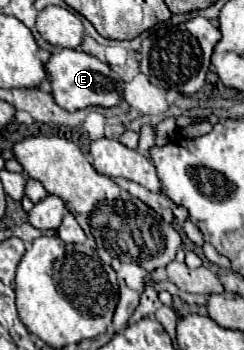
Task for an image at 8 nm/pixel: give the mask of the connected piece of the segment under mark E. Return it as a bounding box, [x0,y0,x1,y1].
[46,50,124,110]

